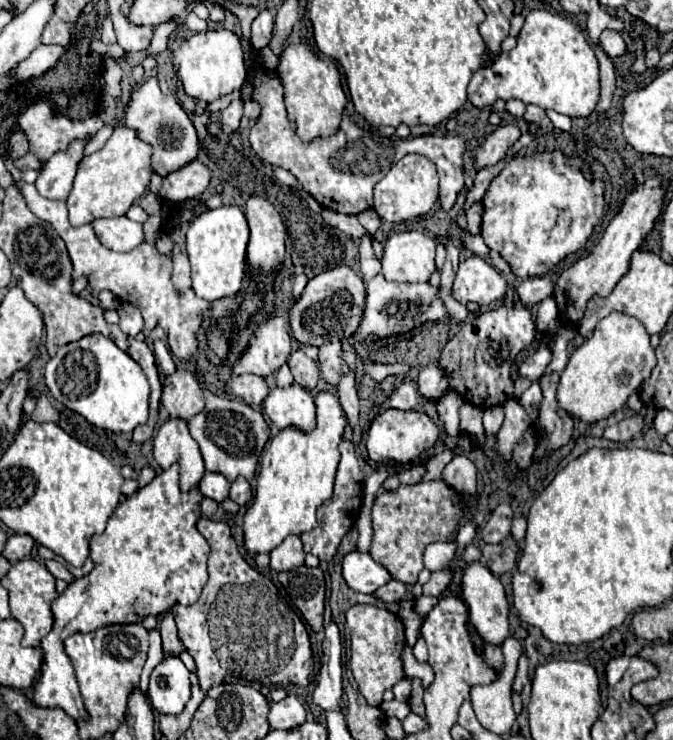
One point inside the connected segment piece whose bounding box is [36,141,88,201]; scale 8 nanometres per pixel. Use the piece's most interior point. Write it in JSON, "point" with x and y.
{"point":[55,181]}

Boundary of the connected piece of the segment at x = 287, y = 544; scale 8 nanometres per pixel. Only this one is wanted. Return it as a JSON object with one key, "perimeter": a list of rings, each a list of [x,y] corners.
{"perimeter":[[[290,535],[284,539],[282,545],[278,545],[270,553],[270,569],[280,571],[292,571],[304,563],[304,549],[298,535]]]}

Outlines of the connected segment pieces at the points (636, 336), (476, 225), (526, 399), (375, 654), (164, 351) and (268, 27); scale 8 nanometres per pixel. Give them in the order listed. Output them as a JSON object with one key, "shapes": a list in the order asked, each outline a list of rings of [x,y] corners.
{"shapes":[[[[610,313],[604,317],[590,339],[576,347],[568,359],[566,369],[558,383],[558,405],[570,415],[588,425],[608,419],[622,411],[628,397],[640,389],[656,367],[654,349],[650,347],[650,335],[642,323],[624,313]]],[[[476,201],[472,203],[472,207],[466,211],[466,221],[468,221],[468,231],[472,235],[480,233],[480,217],[482,217],[482,203]]],[[[536,379],[530,387],[528,387],[528,391],[524,391],[524,395],[520,397],[520,405],[526,409],[526,413],[530,415],[530,419],[532,421],[536,421],[538,415],[538,405],[542,400],[542,391],[540,391],[540,381]]],[[[356,603],[346,611],[346,625],[350,627],[350,669],[358,683],[360,693],[368,701],[368,705],[380,705],[382,693],[392,689],[400,679],[404,679],[400,653],[406,645],[404,625],[400,617],[384,607],[376,607],[370,603]]],[[[154,341],[153,352],[157,364],[164,375],[170,375],[176,371],[176,365],[172,359],[172,354],[164,341]]],[[[262,11],[254,21],[252,21],[252,45],[256,49],[262,49],[270,43],[272,39],[272,29],[274,29],[274,17],[270,11]]]]}

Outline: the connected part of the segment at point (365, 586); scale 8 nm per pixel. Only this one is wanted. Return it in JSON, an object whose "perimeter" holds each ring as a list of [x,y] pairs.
{"perimeter":[[[350,551],[344,555],[342,577],[346,585],[358,593],[374,593],[392,579],[382,565],[378,565],[368,553],[360,551]]]}

